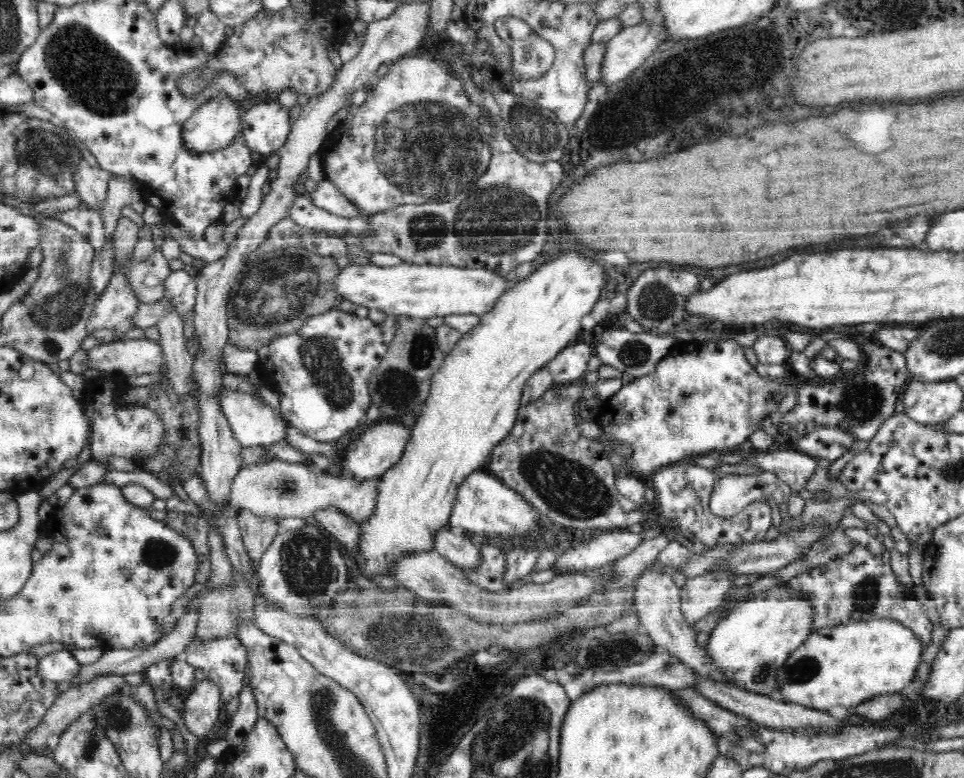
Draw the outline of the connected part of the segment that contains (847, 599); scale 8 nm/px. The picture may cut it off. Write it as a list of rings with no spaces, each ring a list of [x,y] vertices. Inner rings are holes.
[[[847,522],[843,534],[854,548],[846,556],[826,561],[819,567],[814,567],[788,580],[786,585],[802,594],[802,598],[810,600],[815,618],[812,632],[834,626],[854,622],[866,622],[871,619],[896,620],[906,628],[916,632],[917,637],[925,646],[932,642],[934,624],[924,614],[924,607],[912,596],[909,582],[902,582],[894,574],[891,567],[891,552],[877,537],[870,536],[866,528],[858,522]]]

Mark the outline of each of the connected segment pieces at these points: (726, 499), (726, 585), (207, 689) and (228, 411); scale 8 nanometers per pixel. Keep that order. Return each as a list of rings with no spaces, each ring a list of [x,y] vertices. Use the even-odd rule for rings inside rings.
[[[764,471],[756,476],[722,476],[711,495],[711,512],[719,517],[731,517],[739,514],[748,506],[757,502],[776,501],[776,505],[787,504],[793,495],[786,483],[773,473]]]
[[[703,574],[687,579],[681,587],[681,612],[686,622],[693,625],[718,609],[734,584],[725,574]]]
[[[211,680],[200,681],[181,704],[181,717],[186,728],[198,738],[212,730],[221,709],[220,689]]]
[[[224,386],[216,390],[215,398],[218,399],[218,407],[222,407],[222,414],[230,423],[233,436],[236,437],[242,446],[275,446],[285,443],[288,436],[288,427],[286,420],[278,414],[276,409],[264,401],[260,401],[255,395],[242,391],[232,391]]]

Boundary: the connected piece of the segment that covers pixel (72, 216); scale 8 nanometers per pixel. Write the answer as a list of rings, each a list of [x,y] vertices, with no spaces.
[[[85,207],[73,208],[59,212],[55,218],[64,222],[64,224],[70,224],[78,230],[78,232],[87,236],[88,242],[96,250],[100,250],[101,246],[105,243],[106,232],[104,230],[104,223],[101,219],[98,211],[94,212]]]

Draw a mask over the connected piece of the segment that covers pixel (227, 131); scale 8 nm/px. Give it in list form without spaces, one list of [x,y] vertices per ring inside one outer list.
[[[224,93],[213,96],[186,120],[182,132],[186,148],[214,152],[230,146],[240,134],[243,112],[240,101],[226,99]]]

